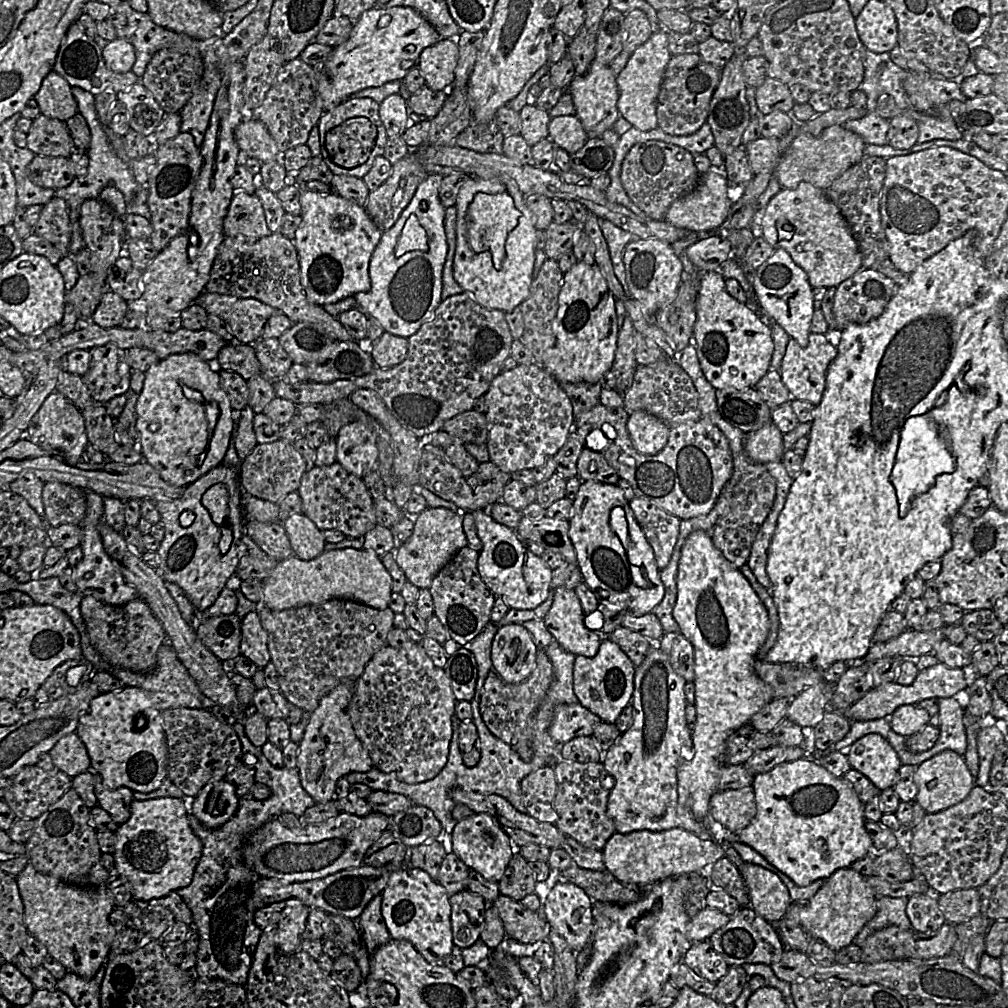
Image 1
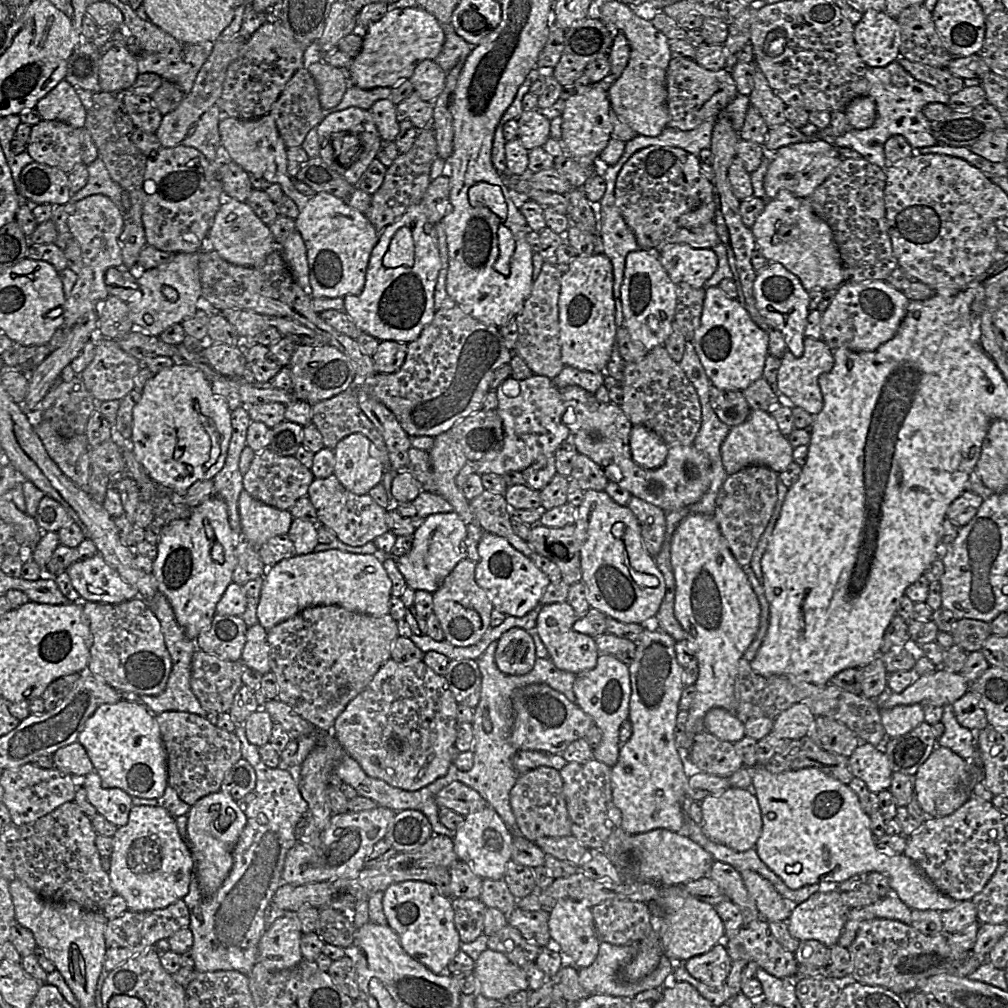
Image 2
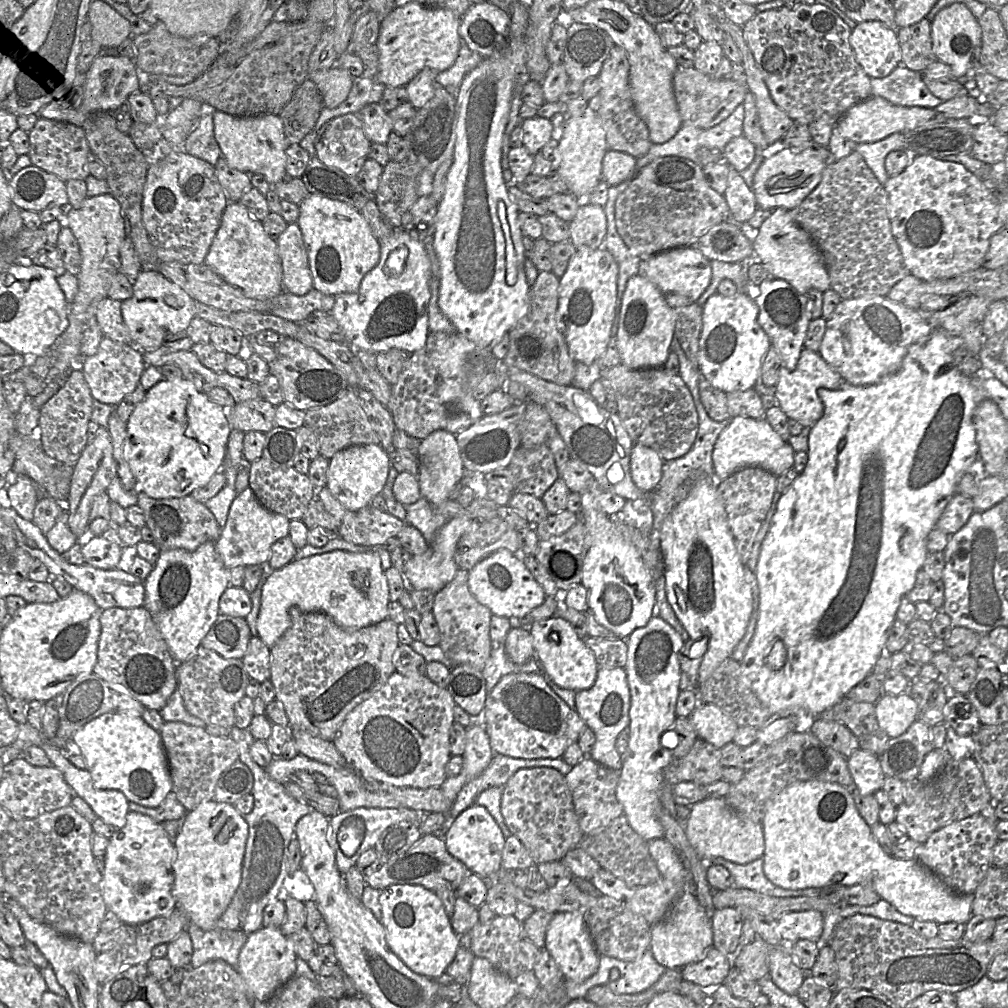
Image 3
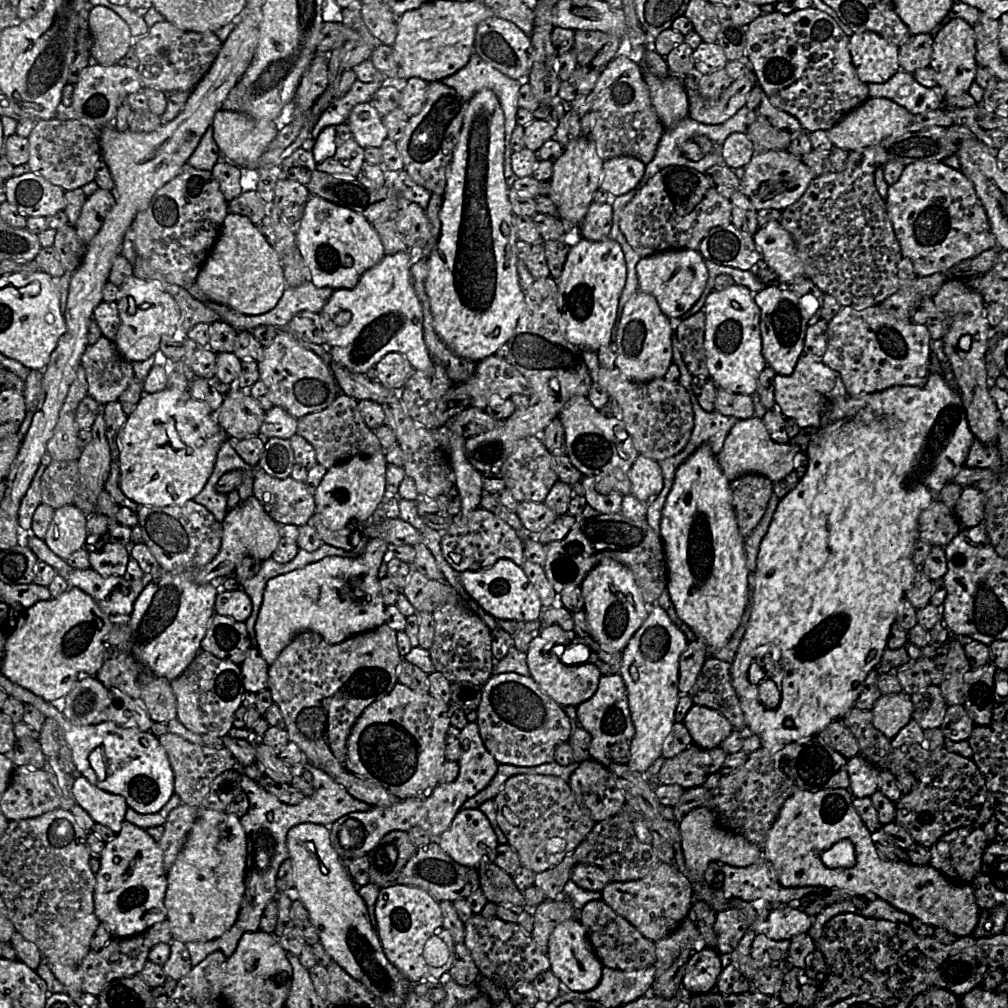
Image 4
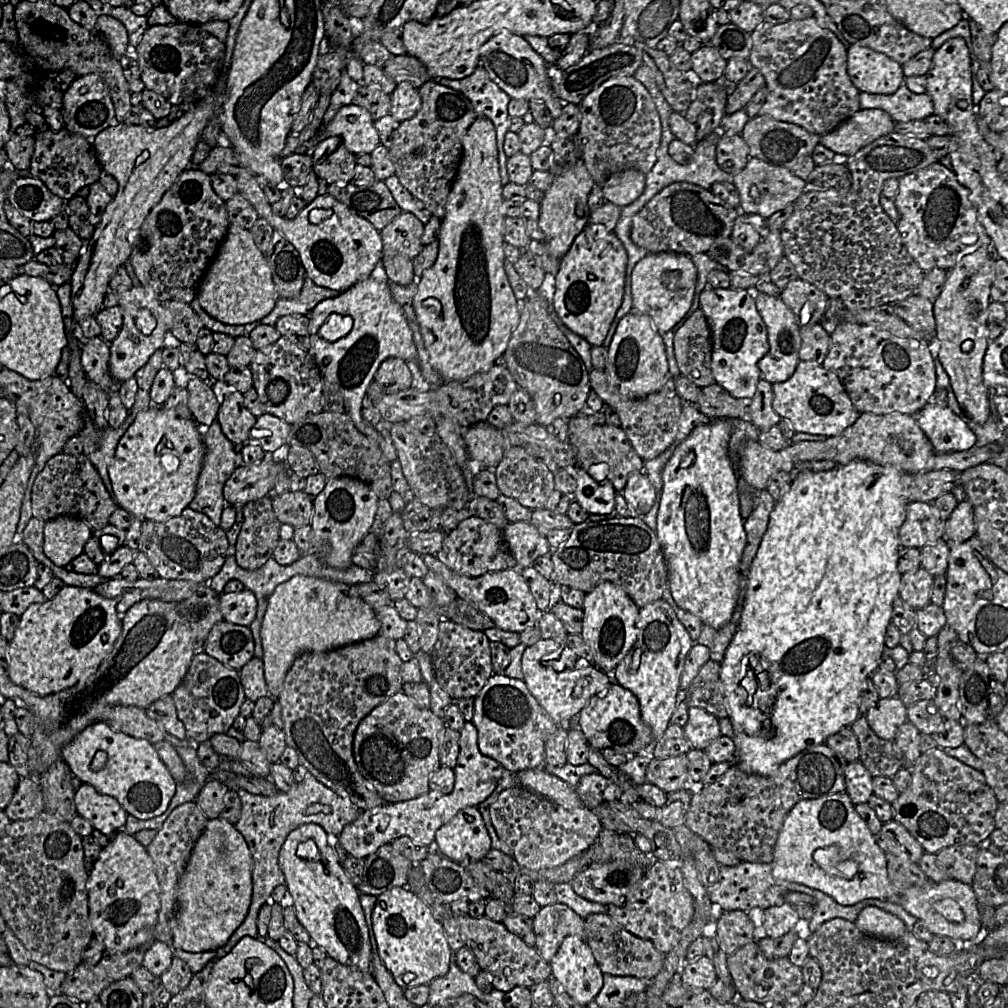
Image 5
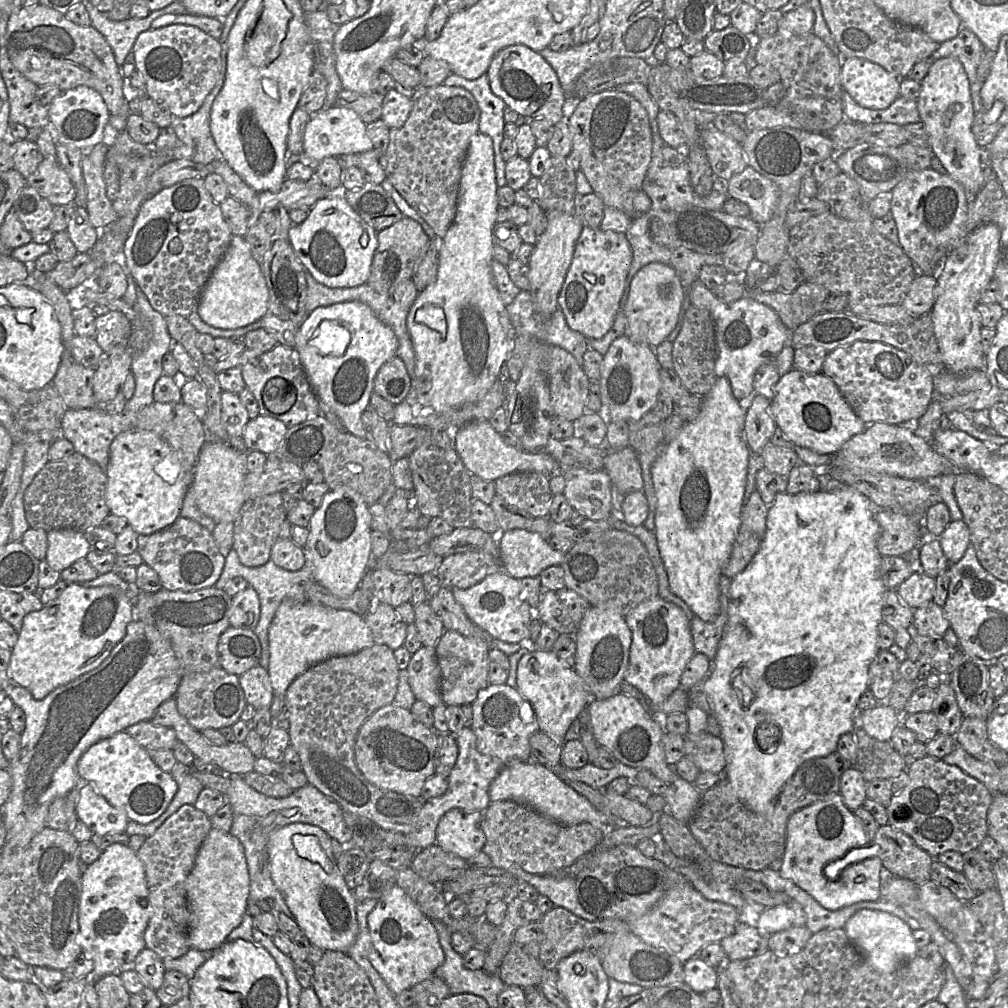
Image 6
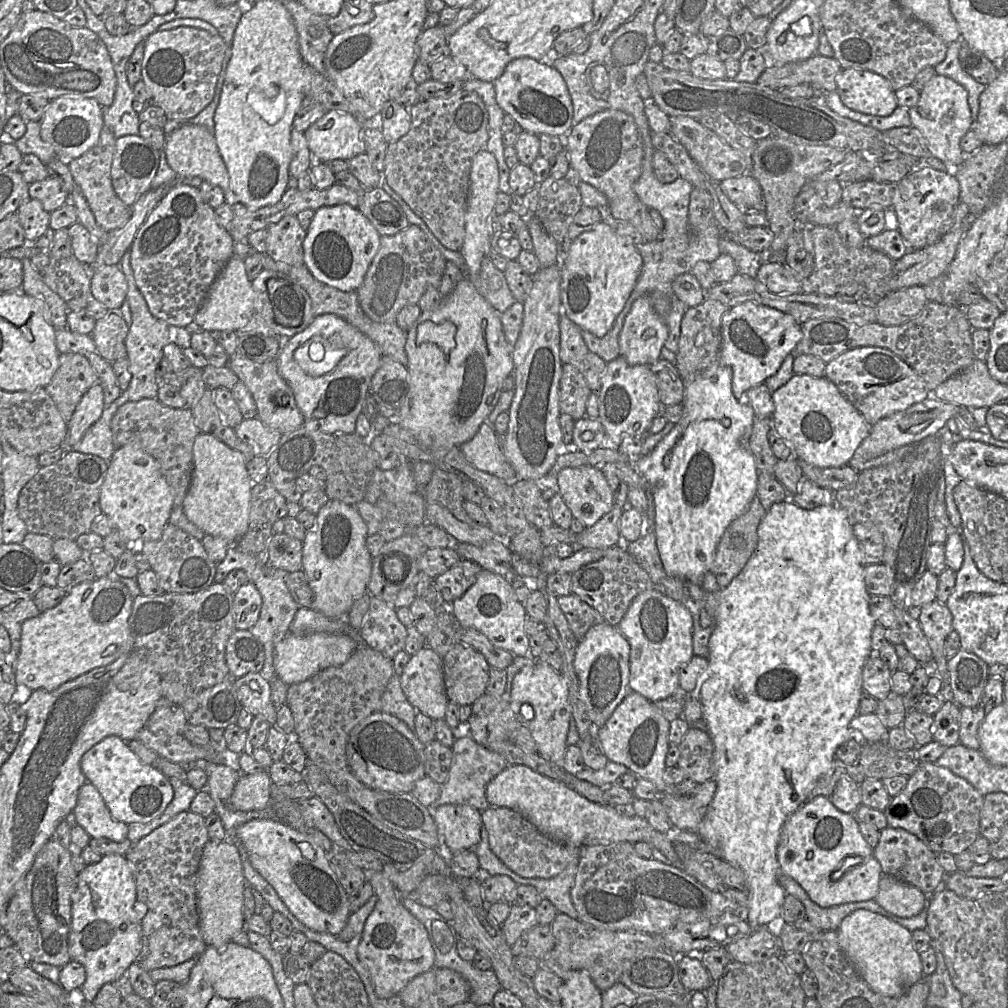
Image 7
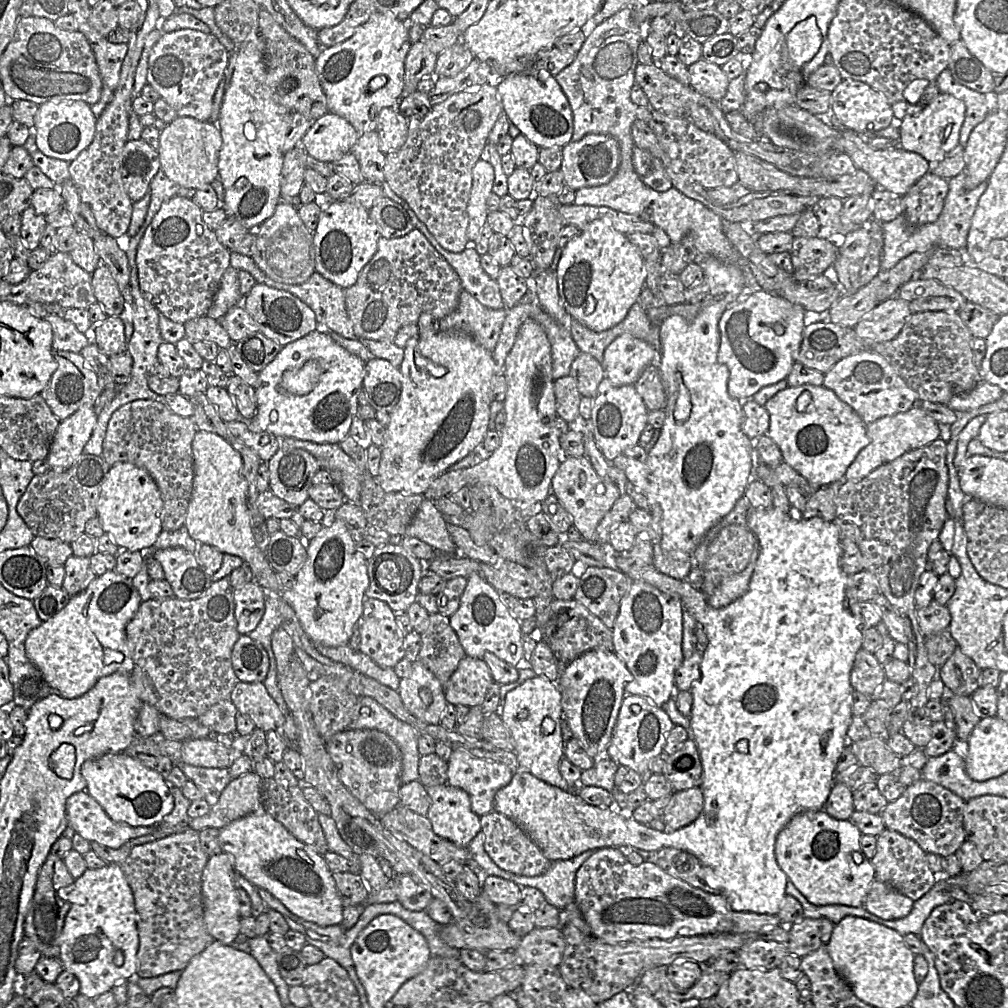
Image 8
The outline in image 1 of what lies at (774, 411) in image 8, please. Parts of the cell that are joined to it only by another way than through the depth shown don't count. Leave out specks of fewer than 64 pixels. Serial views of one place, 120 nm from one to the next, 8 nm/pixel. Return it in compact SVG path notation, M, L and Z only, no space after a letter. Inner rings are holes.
M830 331L827 334L810 333L809 344L805 348L801 347L795 339L790 338L781 363L780 375L791 398L805 400L815 406L819 405L826 386L827 369L836 356L836 340L830 337Z

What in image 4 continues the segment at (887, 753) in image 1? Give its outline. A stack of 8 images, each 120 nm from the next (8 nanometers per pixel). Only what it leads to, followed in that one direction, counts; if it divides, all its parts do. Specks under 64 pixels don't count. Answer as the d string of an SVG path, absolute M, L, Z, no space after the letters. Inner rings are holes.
M858 754L847 761L849 791L855 798L870 797L879 790L880 770Z

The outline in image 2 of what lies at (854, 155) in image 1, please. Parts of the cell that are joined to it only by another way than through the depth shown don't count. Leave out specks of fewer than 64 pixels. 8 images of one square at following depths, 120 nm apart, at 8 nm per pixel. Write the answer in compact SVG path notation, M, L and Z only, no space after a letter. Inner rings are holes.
M824 140L795 143L777 150L764 177L763 185L768 199L780 190L788 190L799 198L808 198L839 166L842 157L838 148Z

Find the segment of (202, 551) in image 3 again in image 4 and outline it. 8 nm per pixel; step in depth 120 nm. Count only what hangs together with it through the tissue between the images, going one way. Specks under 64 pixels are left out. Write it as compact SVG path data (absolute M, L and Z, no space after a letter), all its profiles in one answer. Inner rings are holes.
M159 569L157 573L152 573L152 581L150 581L141 594L137 597L134 602L133 611L129 618L129 626L131 629L132 636L132 654L137 661L142 663L144 666L149 668L155 675L159 677L166 678L168 681L172 681L179 677L185 669L189 666L189 664L193 661L197 653L201 650L200 644L202 639L205 636L209 623L216 614L215 612L215 600L219 593L219 590L213 586L211 583L206 584L197 584L195 583L188 574L172 574L166 572L162 569Z

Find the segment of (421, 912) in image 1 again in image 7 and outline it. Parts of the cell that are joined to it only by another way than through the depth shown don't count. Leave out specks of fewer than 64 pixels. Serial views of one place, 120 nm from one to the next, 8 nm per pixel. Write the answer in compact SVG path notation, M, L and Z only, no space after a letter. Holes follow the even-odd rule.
M366 872L366 881L371 883L378 900L366 920L357 954L370 974L377 996L388 1000L412 979L434 967L435 952L425 926L405 908L400 894L384 873Z

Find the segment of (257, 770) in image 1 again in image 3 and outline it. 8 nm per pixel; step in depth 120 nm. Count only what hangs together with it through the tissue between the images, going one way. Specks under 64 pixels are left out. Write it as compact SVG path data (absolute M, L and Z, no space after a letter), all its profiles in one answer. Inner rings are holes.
M232 727L230 737L238 747L239 761L252 772L254 784L251 794L254 806L250 813L242 815L248 824L248 837L242 864L240 884L223 915L211 930L202 930L188 921L188 932L193 946L191 967L196 968L212 960L223 960L236 968L238 957L248 937L262 928L263 911L273 901L285 901L289 895L283 894L283 881L288 875L287 861L289 844L294 836L298 821L309 814L312 807L294 799L286 791L284 784L273 780L250 756L249 749L254 737L248 728Z

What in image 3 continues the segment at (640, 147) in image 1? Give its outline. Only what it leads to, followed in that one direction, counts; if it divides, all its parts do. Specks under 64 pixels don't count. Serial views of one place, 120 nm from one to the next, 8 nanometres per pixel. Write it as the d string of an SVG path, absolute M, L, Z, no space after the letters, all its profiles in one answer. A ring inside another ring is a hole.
M678 156L659 157L643 167L615 203L617 231L641 259L674 248L691 247L712 226L727 221L729 216L724 196L709 186L701 166Z

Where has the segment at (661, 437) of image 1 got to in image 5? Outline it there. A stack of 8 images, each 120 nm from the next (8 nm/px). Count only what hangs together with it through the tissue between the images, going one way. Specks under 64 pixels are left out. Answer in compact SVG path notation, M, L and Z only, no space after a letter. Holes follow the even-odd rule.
M635 471L629 475L627 484L623 490L623 495L627 502L628 508L632 512L631 517L642 518L652 508L655 501L656 492L648 476L643 471Z

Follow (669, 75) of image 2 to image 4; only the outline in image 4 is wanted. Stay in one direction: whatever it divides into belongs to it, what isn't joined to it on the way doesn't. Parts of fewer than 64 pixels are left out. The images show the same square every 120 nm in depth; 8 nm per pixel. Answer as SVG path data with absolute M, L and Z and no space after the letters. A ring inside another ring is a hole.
M752 70L733 80L716 101L703 98L698 89L698 75L680 77L688 98L688 117L706 125L722 124L745 106L747 96L758 85Z

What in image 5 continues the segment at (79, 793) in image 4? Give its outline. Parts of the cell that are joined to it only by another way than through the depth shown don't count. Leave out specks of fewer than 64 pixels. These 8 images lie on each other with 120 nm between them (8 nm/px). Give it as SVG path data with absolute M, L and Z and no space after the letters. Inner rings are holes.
M85 783L80 784L74 798L76 814L89 821L93 826L93 829L99 830L104 834L111 834L124 830L127 812L115 798L101 794L96 791L94 787Z

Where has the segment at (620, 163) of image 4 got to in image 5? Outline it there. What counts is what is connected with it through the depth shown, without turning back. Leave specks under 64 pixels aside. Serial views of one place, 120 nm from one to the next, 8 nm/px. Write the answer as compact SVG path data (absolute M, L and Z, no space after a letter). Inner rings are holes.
M635 169L613 173L602 185L603 195L607 202L620 208L630 205L643 194L645 178L645 174Z

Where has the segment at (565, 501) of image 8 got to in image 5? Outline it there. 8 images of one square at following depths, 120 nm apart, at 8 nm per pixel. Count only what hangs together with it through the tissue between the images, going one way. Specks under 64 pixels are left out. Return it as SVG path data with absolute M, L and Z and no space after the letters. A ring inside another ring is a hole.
M576 467L571 470L577 488L573 500L590 515L615 514L616 490L609 481L597 482L585 470Z

